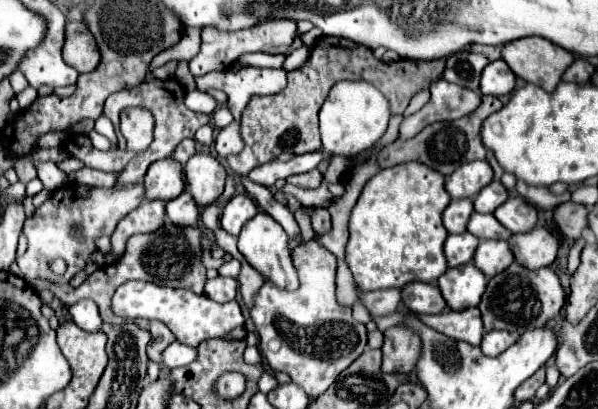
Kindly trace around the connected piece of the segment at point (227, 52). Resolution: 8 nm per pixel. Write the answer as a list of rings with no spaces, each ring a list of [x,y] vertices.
[[[284,19],[266,21],[266,23],[260,23],[258,27],[242,29],[242,31],[234,31],[234,33],[226,33],[226,31],[218,31],[214,27],[206,27],[202,31],[202,47],[200,47],[198,55],[188,61],[190,73],[192,75],[206,75],[210,71],[230,69],[238,61],[240,55],[252,53],[252,51],[284,53],[286,47],[290,47],[290,43],[294,41],[294,37],[296,37],[296,23],[294,21],[284,21]]]

